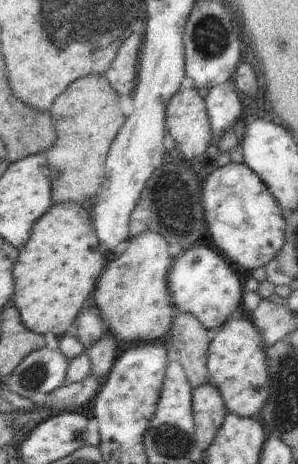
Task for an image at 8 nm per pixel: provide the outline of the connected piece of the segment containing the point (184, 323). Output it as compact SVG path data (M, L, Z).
M191 313L174 316L169 333L162 344L167 348L167 361L179 361L185 370L192 391L209 384L208 347L219 329L207 331Z

